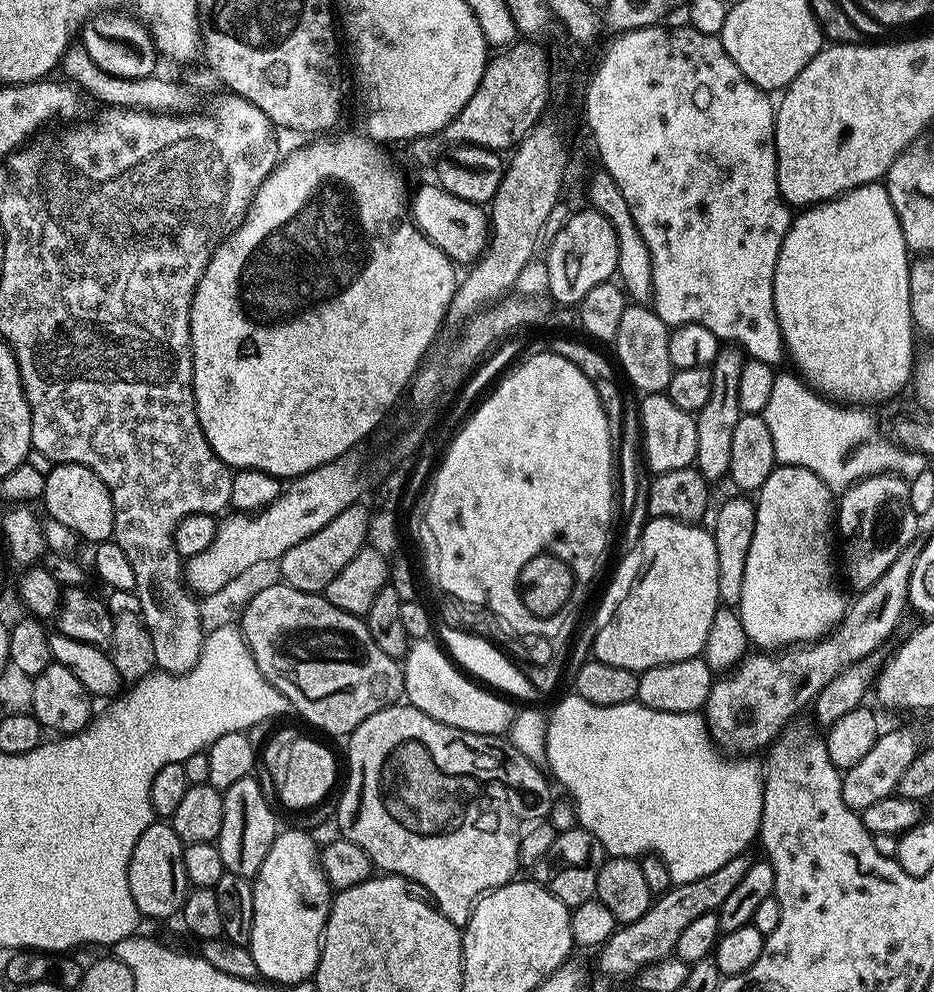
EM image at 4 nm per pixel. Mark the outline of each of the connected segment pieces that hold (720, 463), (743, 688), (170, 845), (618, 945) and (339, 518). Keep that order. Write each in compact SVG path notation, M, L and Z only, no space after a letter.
M735 346L721 347L715 362L710 365L712 370L712 389L710 390L710 402L695 417L696 433L698 434L698 446L696 447L696 459L694 467L700 473L705 482L711 480L724 480L730 466L730 446L734 439L734 426L738 426L742 415L738 406L736 394L738 378L742 372L746 356Z
M915 547L902 550L902 554L894 558L894 566L890 566L874 586L863 589L853 604L851 601L847 605L838 623L823 638L803 646L785 647L781 656L775 656L776 652L772 650L749 651L724 674L729 676L721 680L719 677L702 707L711 743L728 754L730 746L732 754L756 754L752 752L767 749L787 726L788 720L794 719L807 704L809 707L835 676L864 662L860 660L866 659L875 648L882 647L891 638L904 608L906 612L908 582L916 553Z
M153 822L138 838L134 854L130 854L128 881L134 906L138 906L141 917L152 920L168 920L179 913L184 906L184 898L190 885L184 873L185 845L174 834L171 823Z
M747 855L735 856L726 866L714 870L714 874L706 874L706 878L698 878L694 882L677 884L653 903L651 908L638 918L638 922L630 922L617 927L612 937L600 945L600 968L608 976L630 976L634 972L642 973L645 968L657 964L659 960L667 960L676 951L676 943L682 930L694 922L694 918L702 918L702 914L719 910L726 898L742 880L750 865Z
M355 506L343 508L330 522L326 522L326 526L322 526L322 530L310 534L310 538L302 538L302 542L290 546L290 550L280 556L279 579L305 594L323 593L328 583L338 574L338 570L342 570L342 566L346 566L346 562L350 562L350 558L354 558L354 554L365 547L370 536L369 527L370 516L367 511L364 513Z

